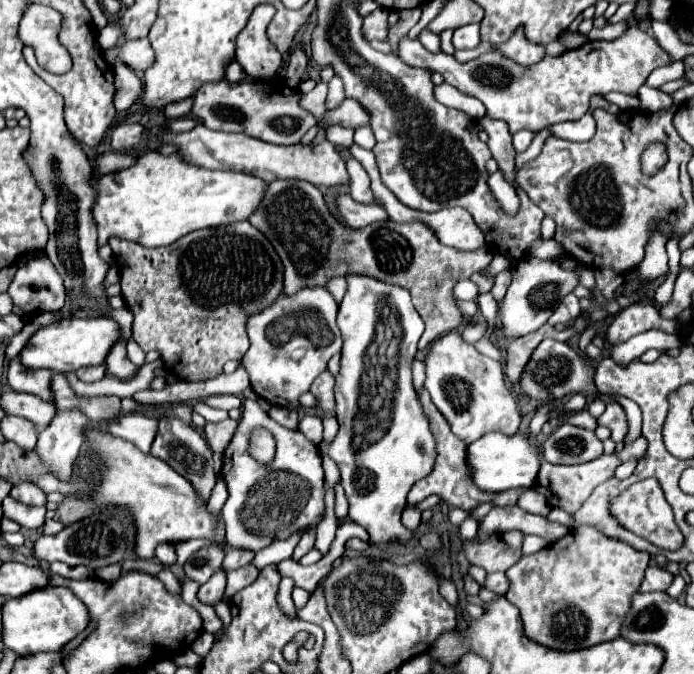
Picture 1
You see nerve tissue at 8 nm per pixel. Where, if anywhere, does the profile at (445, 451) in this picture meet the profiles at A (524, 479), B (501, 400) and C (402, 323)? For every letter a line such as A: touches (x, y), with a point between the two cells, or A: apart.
A: touches (478, 486)
B: touches (444, 418)
C: touches (435, 444)

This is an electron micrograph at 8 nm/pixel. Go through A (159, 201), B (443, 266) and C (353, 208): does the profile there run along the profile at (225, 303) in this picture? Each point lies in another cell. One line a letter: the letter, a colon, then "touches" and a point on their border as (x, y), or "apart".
A: touches (177, 239)
B: touches (274, 249)
C: apart

